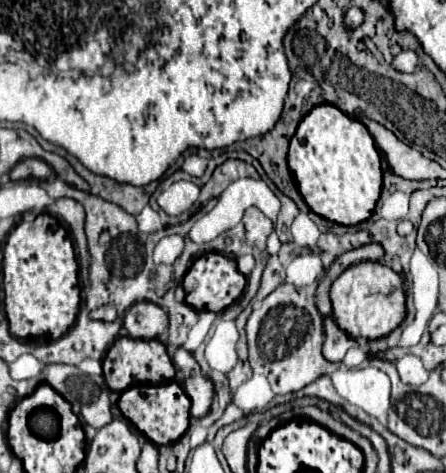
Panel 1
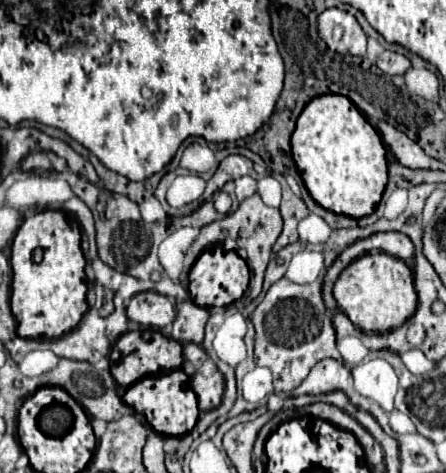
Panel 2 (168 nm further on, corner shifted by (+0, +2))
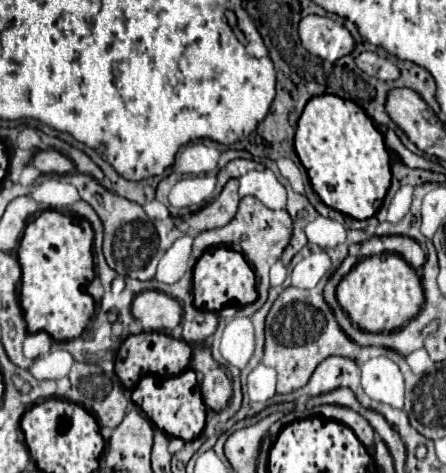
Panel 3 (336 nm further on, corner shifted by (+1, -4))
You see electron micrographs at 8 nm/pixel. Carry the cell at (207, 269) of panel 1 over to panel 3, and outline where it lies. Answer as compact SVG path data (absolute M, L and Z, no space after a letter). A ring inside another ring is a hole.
M226 246L210 248L202 254L194 268L194 304L200 310L220 312L226 306L246 306L258 298L256 276L246 258Z

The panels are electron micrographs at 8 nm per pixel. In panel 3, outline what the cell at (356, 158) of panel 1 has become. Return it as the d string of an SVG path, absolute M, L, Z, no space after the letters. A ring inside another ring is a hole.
M332 94L314 96L298 120L296 152L326 206L358 220L378 212L390 188L390 154L384 136L358 104Z

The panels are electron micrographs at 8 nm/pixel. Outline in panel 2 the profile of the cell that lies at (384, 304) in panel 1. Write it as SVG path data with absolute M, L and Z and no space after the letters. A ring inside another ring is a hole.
M371 252L351 262L333 286L333 296L339 310L361 332L387 332L405 324L417 306L417 294L413 288L411 268L385 252Z

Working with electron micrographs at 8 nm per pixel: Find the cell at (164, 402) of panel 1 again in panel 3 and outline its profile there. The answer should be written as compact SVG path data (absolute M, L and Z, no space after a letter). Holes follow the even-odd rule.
M188 368L186 372L162 380L160 376L146 376L140 380L140 384L132 390L132 402L138 404L144 414L162 428L168 436L182 438L182 440L194 440L204 430L206 420L206 406L200 394L200 386L196 380L196 372Z

